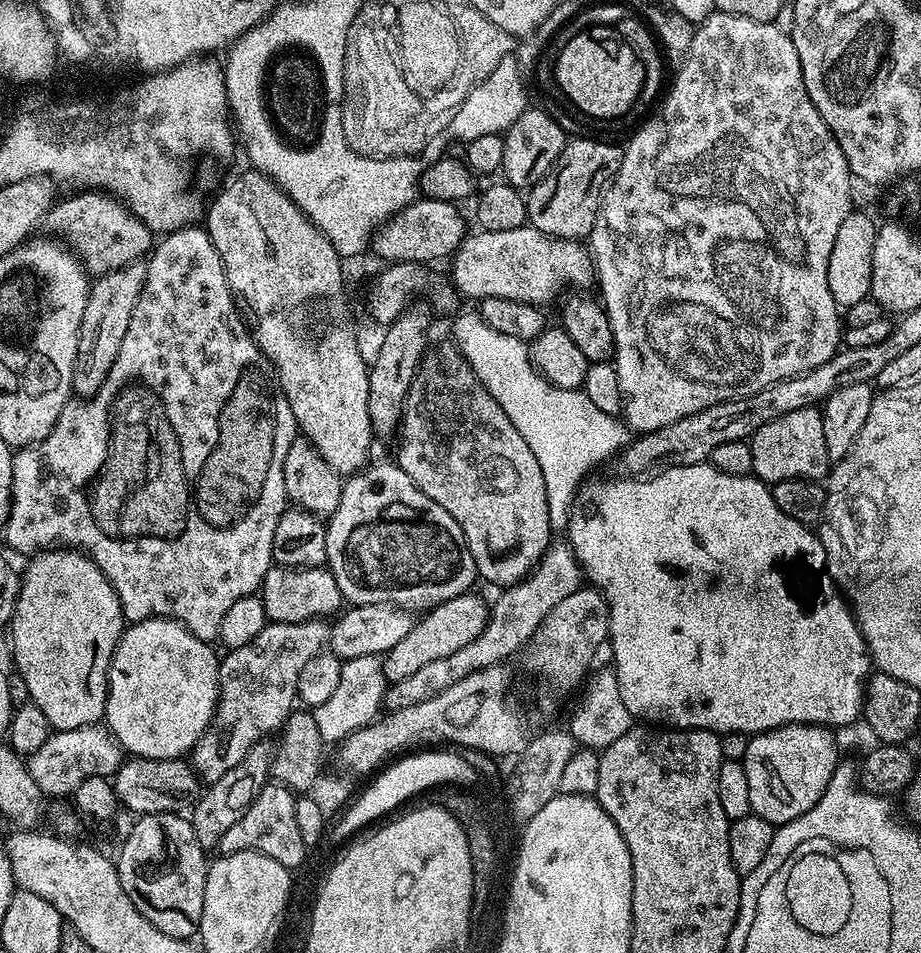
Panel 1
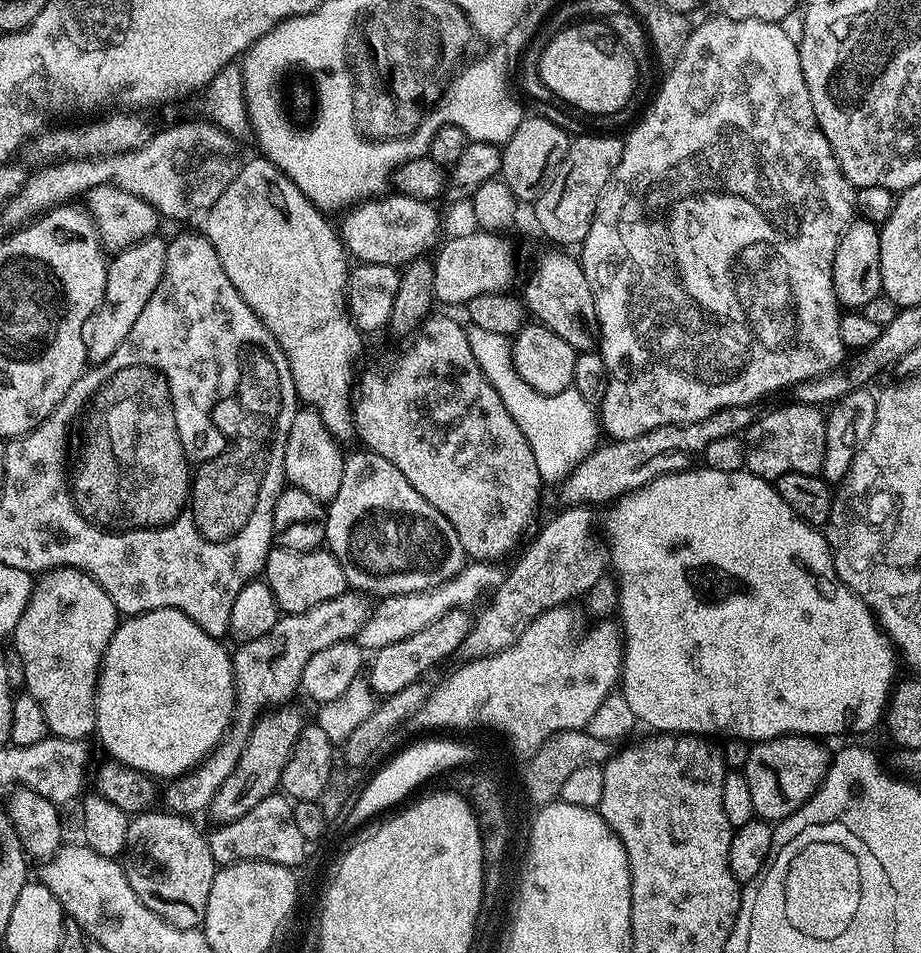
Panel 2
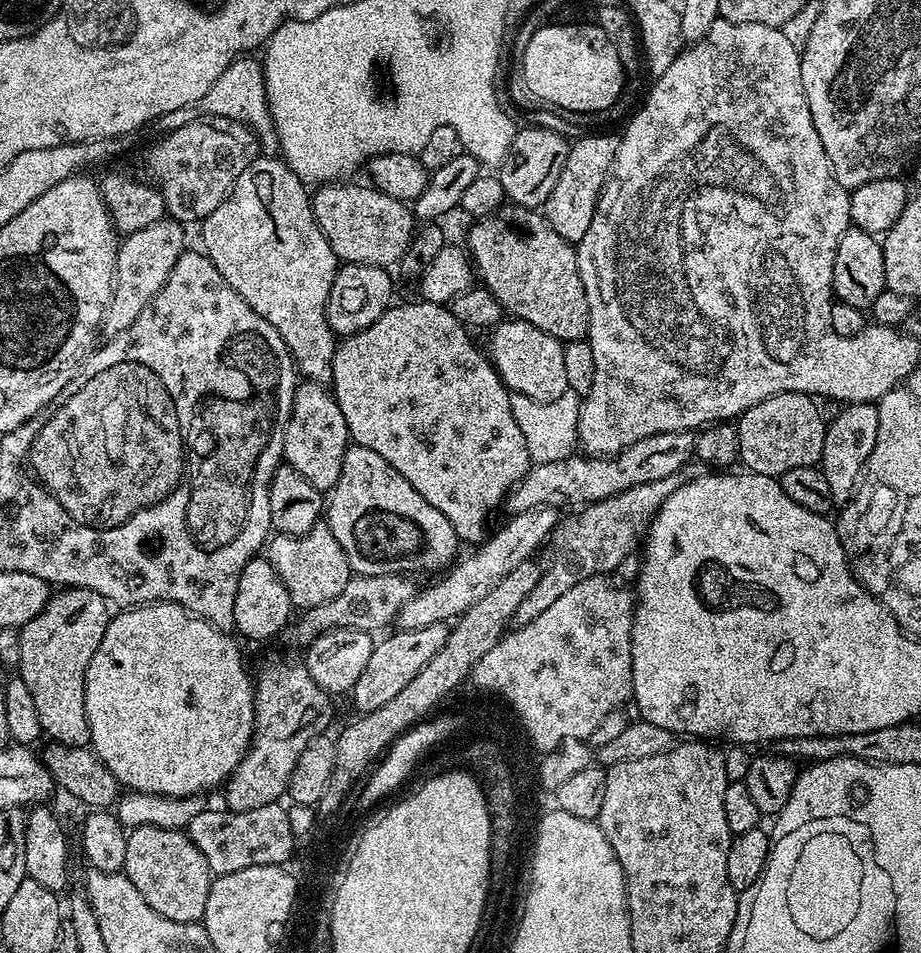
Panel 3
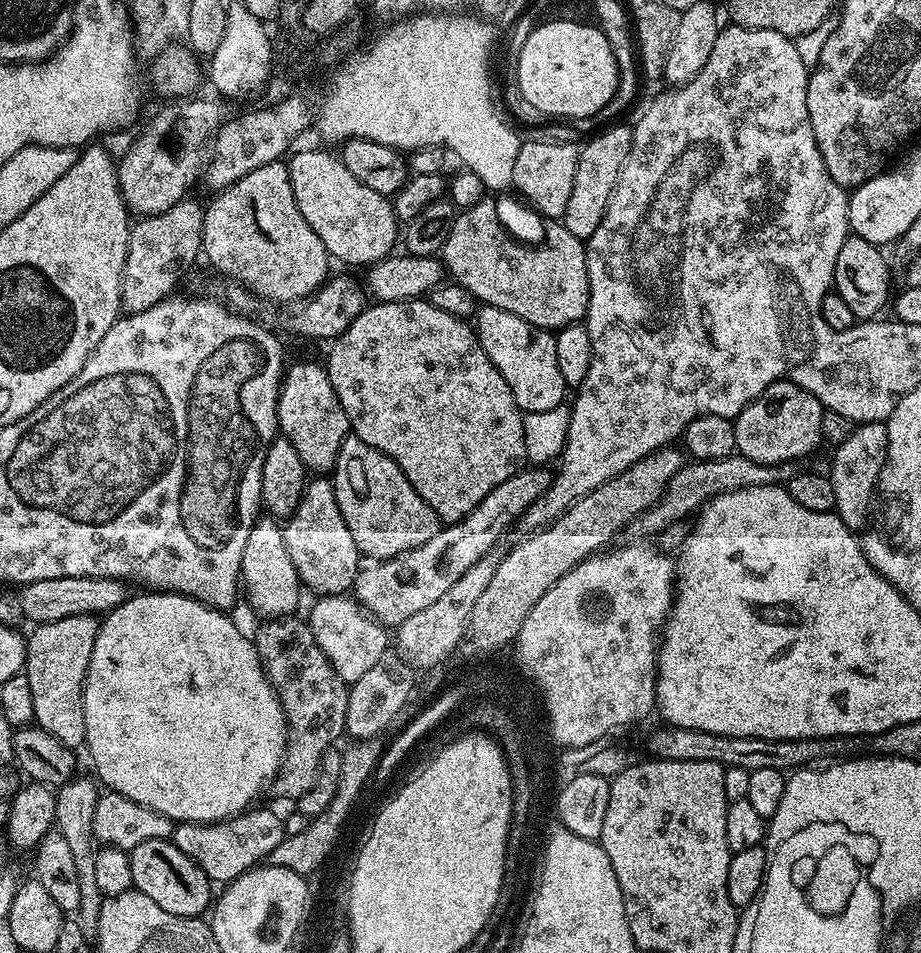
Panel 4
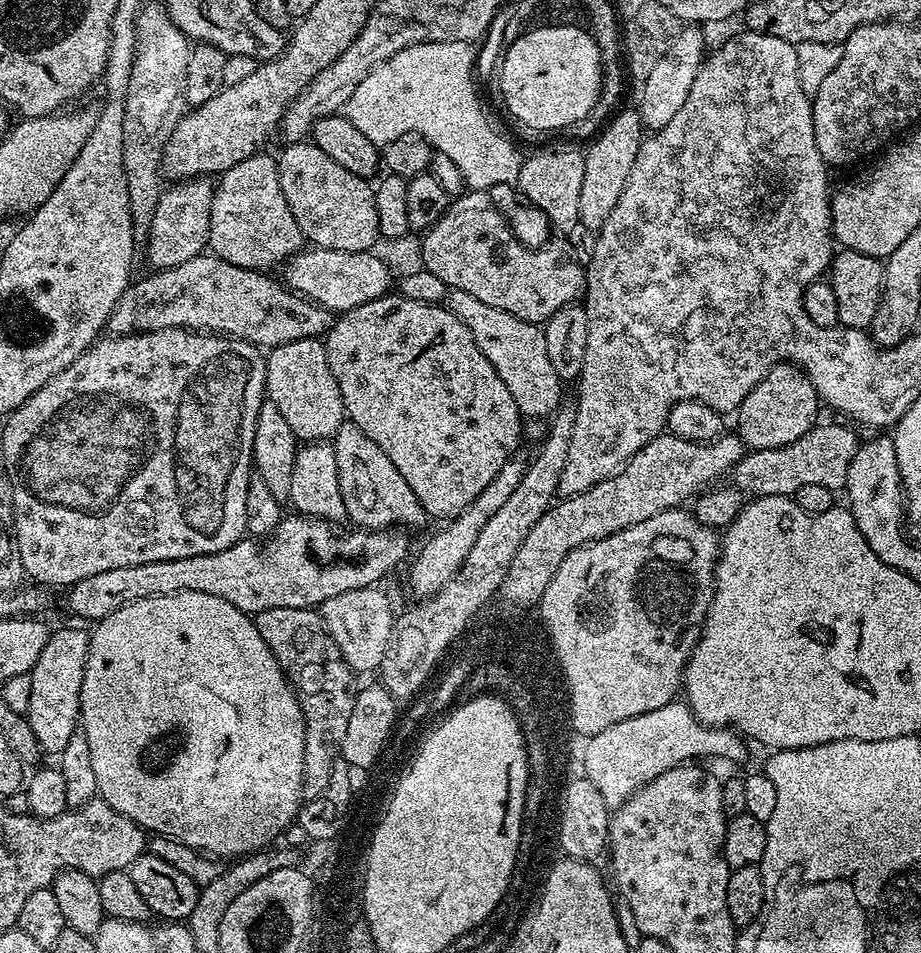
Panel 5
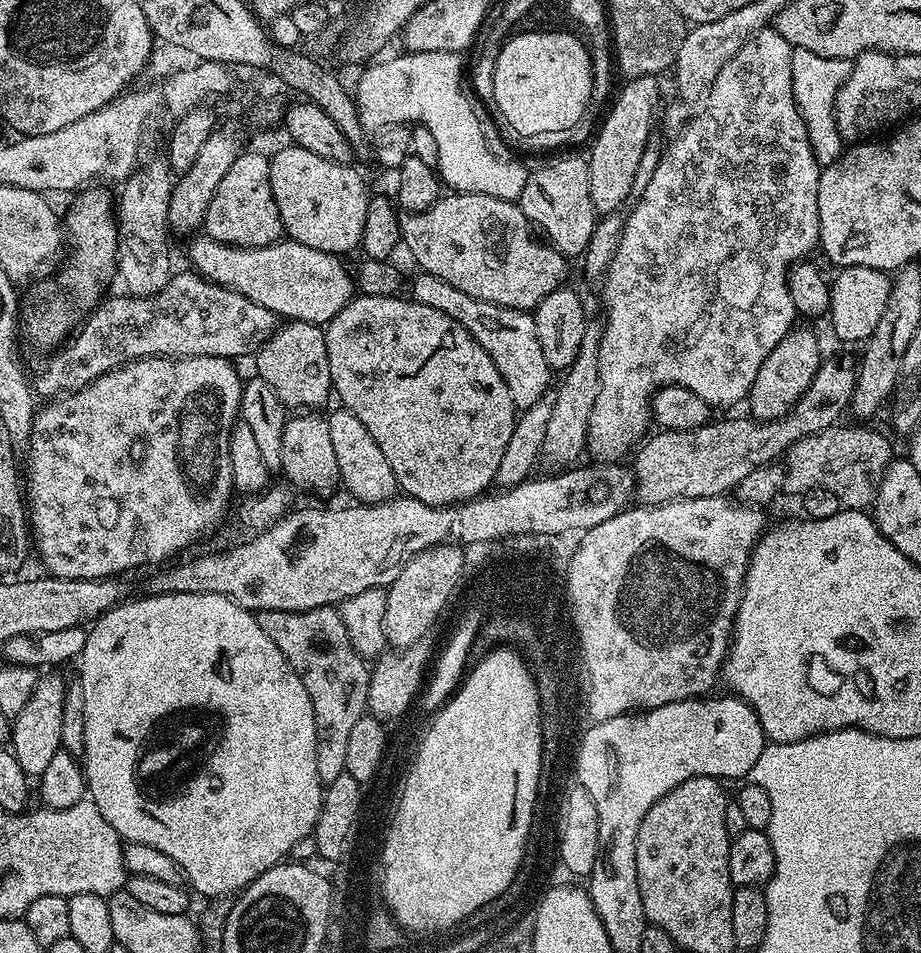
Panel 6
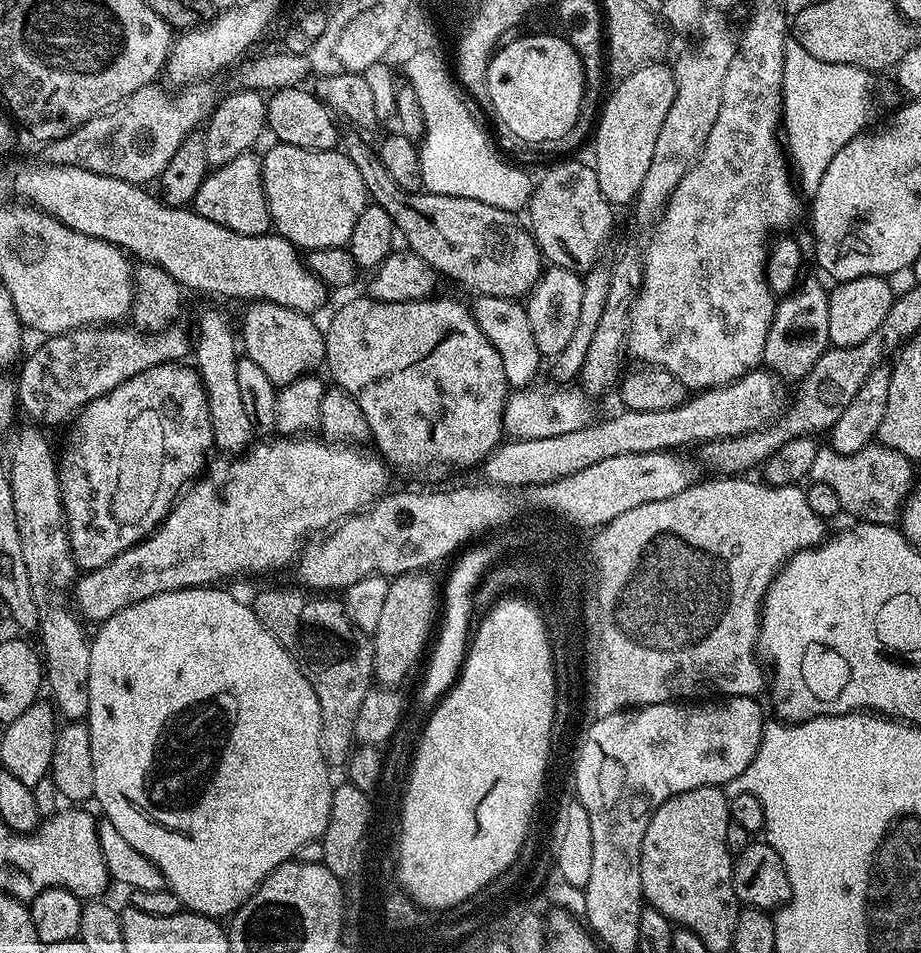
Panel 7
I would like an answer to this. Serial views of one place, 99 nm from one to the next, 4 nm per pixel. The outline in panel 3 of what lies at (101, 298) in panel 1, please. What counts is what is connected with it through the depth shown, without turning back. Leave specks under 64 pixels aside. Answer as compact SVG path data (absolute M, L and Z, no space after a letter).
M165 218L154 222L154 226L146 226L146 230L127 233L119 241L116 250L116 279L112 285L112 297L102 317L102 332L105 332L105 337L111 338L130 330L138 314L142 314L142 310L146 310L146 306L156 297L158 290L164 288L165 282L174 270L174 262L178 262L180 253L185 251L184 228L185 225L181 221Z

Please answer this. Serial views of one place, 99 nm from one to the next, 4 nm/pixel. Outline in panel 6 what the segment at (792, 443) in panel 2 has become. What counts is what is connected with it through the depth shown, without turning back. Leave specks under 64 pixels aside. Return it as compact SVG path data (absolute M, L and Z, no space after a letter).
M793 327L791 332L770 350L766 362L758 370L758 374L752 383L752 389L748 391L746 405L753 417L757 420L777 420L782 418L796 405L798 398L806 394L810 386L812 376L819 370L822 363L820 356L820 344L816 336L808 328Z

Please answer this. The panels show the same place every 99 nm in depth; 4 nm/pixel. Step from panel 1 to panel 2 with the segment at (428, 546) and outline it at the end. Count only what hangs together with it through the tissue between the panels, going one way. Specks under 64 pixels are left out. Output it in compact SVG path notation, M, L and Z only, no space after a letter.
M367 450L349 455L342 486L327 505L326 548L345 572L347 587L376 598L430 590L464 569L466 557L454 526L402 478L402 470Z

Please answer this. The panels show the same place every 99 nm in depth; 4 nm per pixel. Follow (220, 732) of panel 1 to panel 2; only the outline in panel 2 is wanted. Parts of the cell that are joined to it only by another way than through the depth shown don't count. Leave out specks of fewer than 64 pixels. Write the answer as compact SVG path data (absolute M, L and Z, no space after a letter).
M347 590L329 601L318 602L318 606L310 606L310 610L281 615L270 634L262 634L262 638L240 644L237 652L231 653L236 679L236 715L231 729L215 752L197 765L195 770L169 783L172 785L164 792L163 807L172 815L185 818L196 818L203 808L204 811L211 809L214 794L218 794L218 786L222 786L222 782L226 782L226 778L234 774L234 766L238 766L244 744L261 713L269 706L287 703L295 697L292 695L300 688L306 662L310 662L310 658L314 658L318 650L326 650L326 646L359 637L362 626L366 626L373 609L374 600L369 593Z

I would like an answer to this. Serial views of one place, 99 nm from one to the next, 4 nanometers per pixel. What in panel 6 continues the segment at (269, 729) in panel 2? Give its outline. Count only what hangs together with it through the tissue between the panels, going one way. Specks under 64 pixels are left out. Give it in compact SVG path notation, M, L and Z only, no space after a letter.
M335 607L305 612L261 612L258 619L270 642L282 650L292 669L302 678L306 694L310 694L316 723L318 778L326 786L345 771L350 729L360 716L365 715L369 665L365 657L354 650L350 634L346 634L346 626L342 626L342 618Z

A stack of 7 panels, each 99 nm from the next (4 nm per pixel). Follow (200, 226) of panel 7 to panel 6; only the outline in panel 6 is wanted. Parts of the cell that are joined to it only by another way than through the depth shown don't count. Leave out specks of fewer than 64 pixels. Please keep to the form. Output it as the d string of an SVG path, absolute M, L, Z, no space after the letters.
M207 234L195 237L196 241L188 248L188 256L192 259L191 267L215 284L226 286L230 290L238 290L238 294L246 294L260 306L266 306L278 318L285 321L301 320L307 324L326 326L354 298L354 276L343 264L339 255L322 250L314 250L310 246L302 246L296 240L281 238L275 244L258 246L257 248L241 248L234 244L223 244L212 240Z

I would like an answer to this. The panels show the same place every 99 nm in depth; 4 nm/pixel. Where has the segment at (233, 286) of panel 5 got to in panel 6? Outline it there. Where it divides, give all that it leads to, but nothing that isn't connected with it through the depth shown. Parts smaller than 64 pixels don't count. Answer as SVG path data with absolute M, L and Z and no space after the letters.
M195 270L177 271L162 290L153 296L118 296L97 303L86 319L73 331L72 335L51 353L44 369L34 376L34 388L44 398L59 398L67 393L76 392L94 382L102 374L112 372L131 360L141 360L143 356L221 356L235 361L236 356L248 356L260 351L260 347L272 337L278 327L278 317L266 306L238 294L221 284L215 284Z

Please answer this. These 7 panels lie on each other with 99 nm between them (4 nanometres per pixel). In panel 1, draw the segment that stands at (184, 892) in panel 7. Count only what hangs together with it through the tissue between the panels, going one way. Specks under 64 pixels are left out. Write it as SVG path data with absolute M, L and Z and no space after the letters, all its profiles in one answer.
M167 618L129 623L108 667L108 697L104 720L112 737L129 757L142 760L179 760L202 738L220 701L220 660L207 640L194 638L184 624Z

